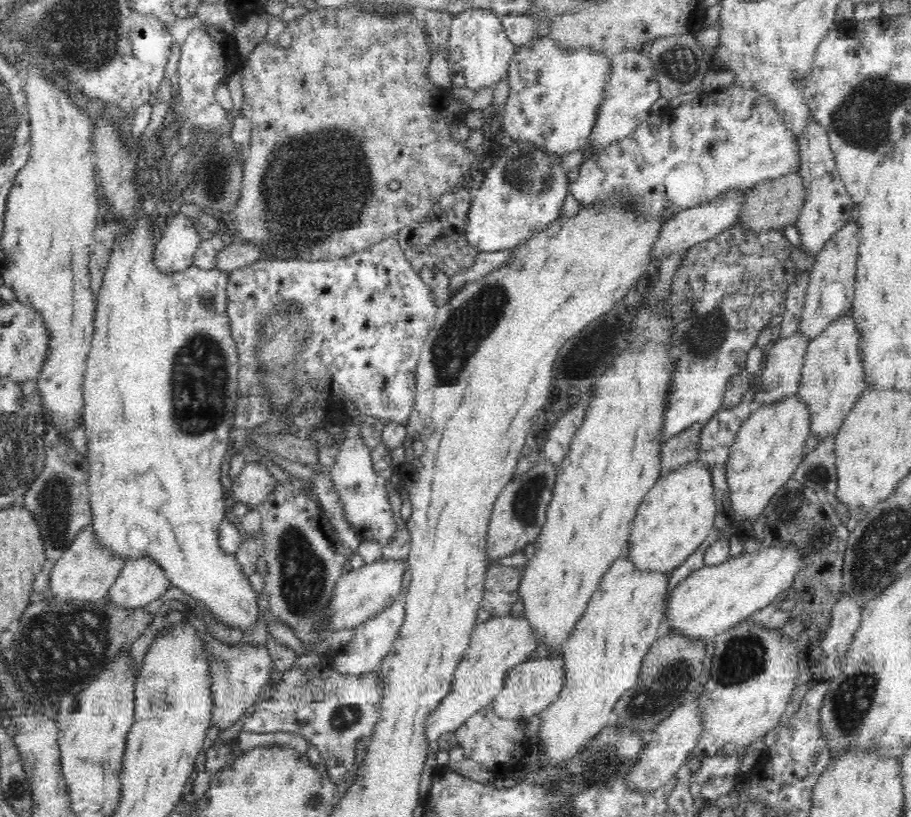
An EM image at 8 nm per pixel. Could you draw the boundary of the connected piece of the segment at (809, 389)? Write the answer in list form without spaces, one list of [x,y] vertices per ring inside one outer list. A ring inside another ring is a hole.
[[[853,311],[834,319],[811,341],[806,352],[800,390],[802,399],[812,409],[812,430],[821,440],[835,436],[848,411],[868,386],[868,375],[862,359],[862,331]]]

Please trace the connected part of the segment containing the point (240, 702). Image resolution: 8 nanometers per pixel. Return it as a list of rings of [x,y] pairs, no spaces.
[[[188,613],[190,621],[194,621],[206,636],[209,642],[209,649],[213,658],[213,690],[214,690],[214,717],[212,726],[219,727],[222,731],[228,730],[244,713],[254,707],[262,700],[263,688],[269,682],[274,664],[265,647],[256,648],[254,646],[226,646],[222,642],[215,640],[202,621],[193,613]]]

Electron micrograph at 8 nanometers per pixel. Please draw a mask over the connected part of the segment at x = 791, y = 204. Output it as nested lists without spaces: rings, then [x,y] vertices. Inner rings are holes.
[[[799,172],[784,174],[779,178],[758,182],[750,189],[748,206],[742,210],[740,219],[746,221],[746,225],[756,231],[782,229],[798,220],[807,201],[808,192]]]

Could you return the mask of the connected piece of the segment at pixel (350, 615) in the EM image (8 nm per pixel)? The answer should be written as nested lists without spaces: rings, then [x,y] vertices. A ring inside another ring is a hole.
[[[382,556],[371,563],[365,563],[358,569],[352,570],[342,578],[340,586],[333,602],[332,626],[334,632],[344,628],[356,628],[359,624],[366,622],[371,616],[382,612],[390,606],[400,593],[405,593],[402,586],[404,574],[408,572],[409,562],[406,559],[389,558]]]

